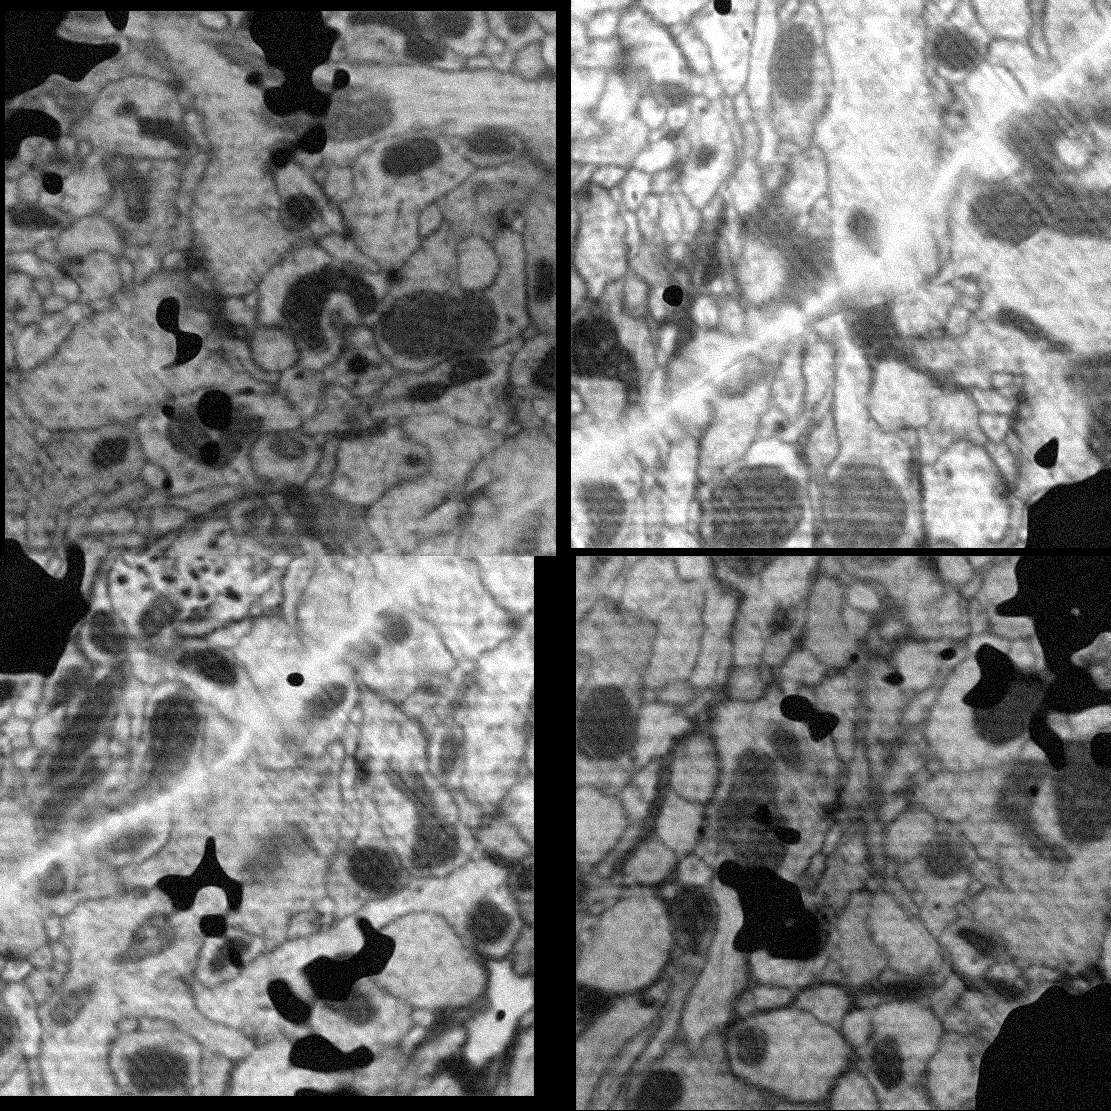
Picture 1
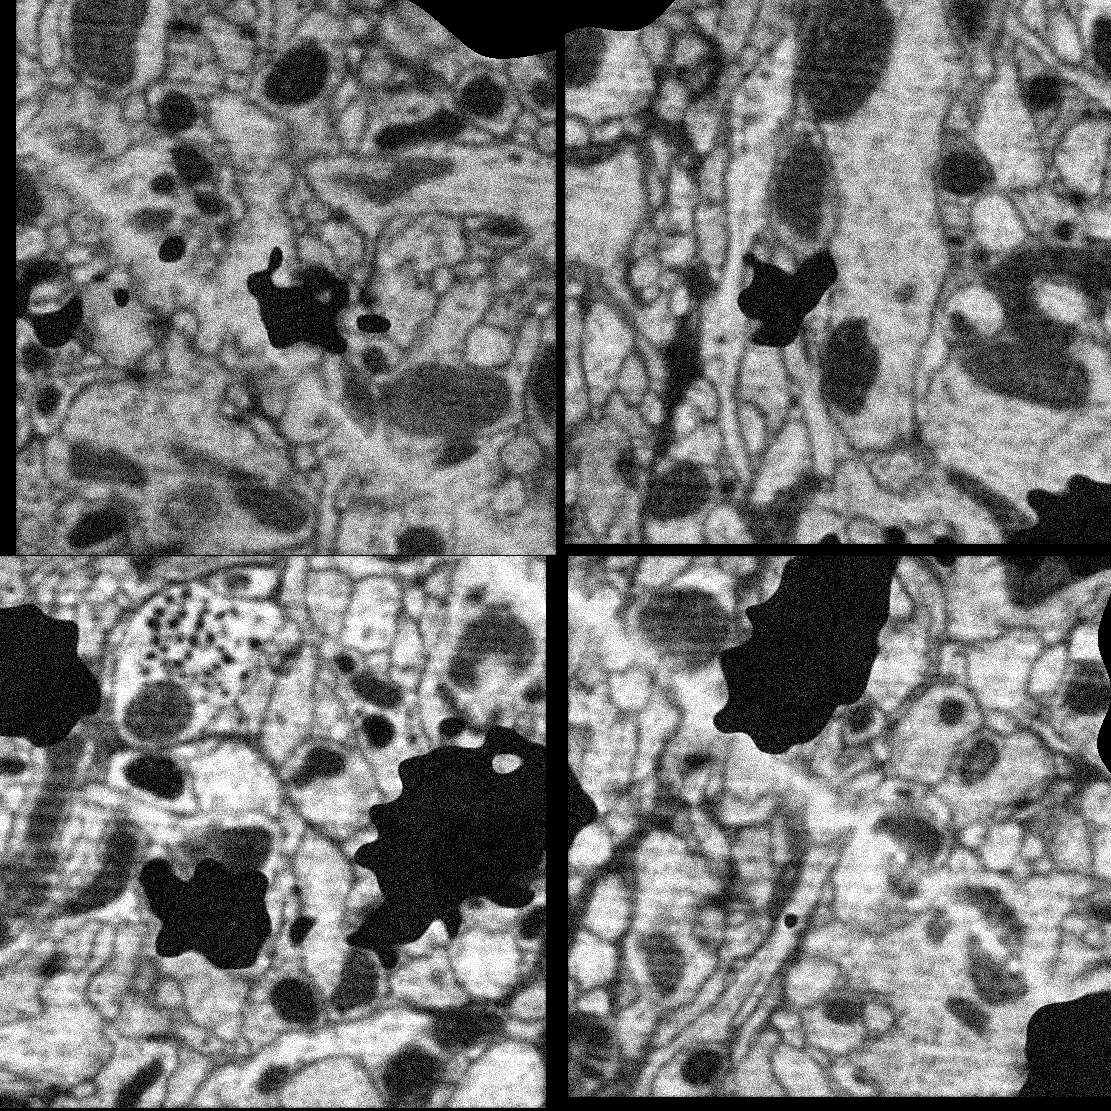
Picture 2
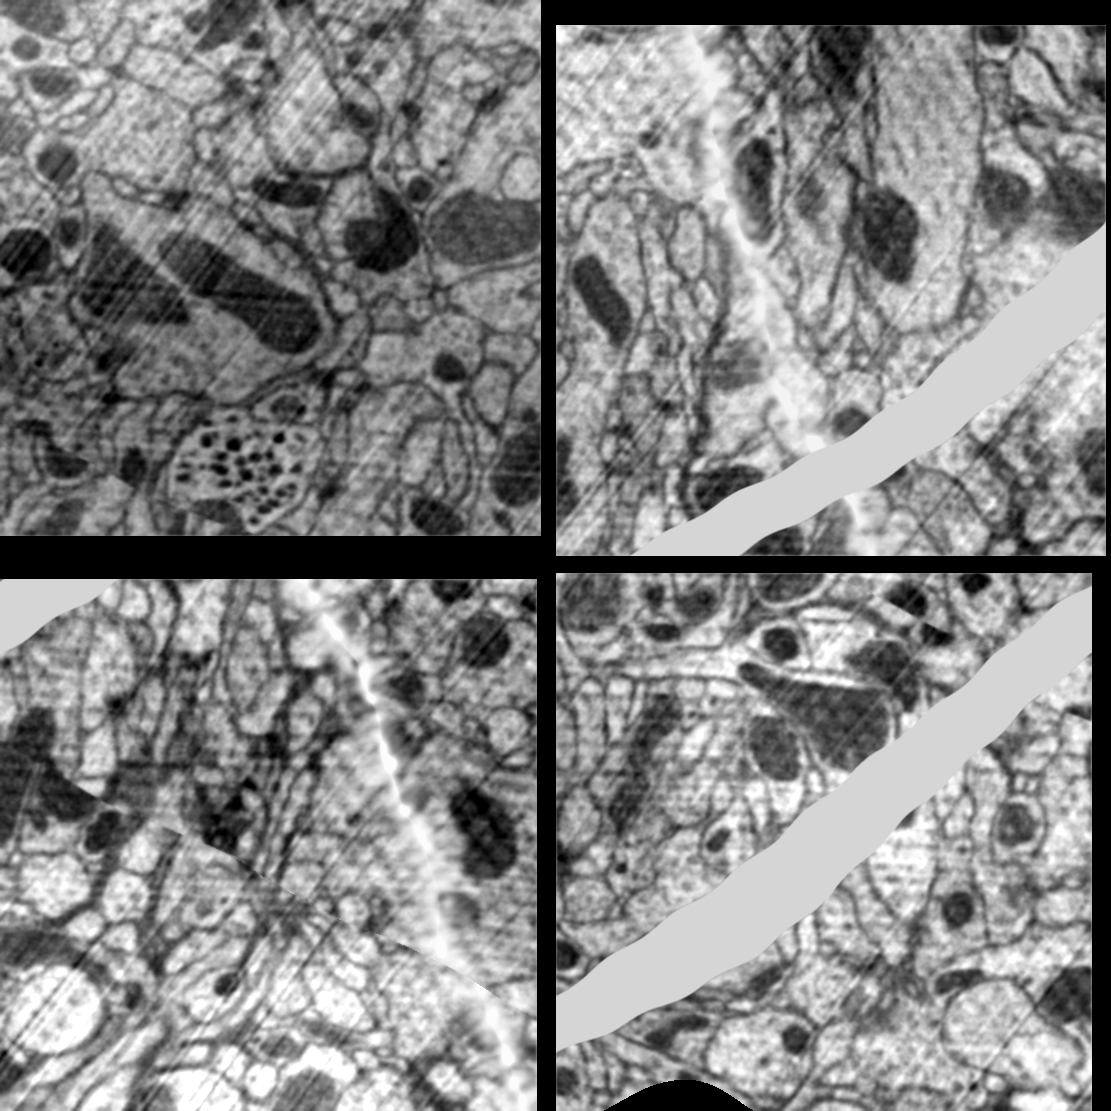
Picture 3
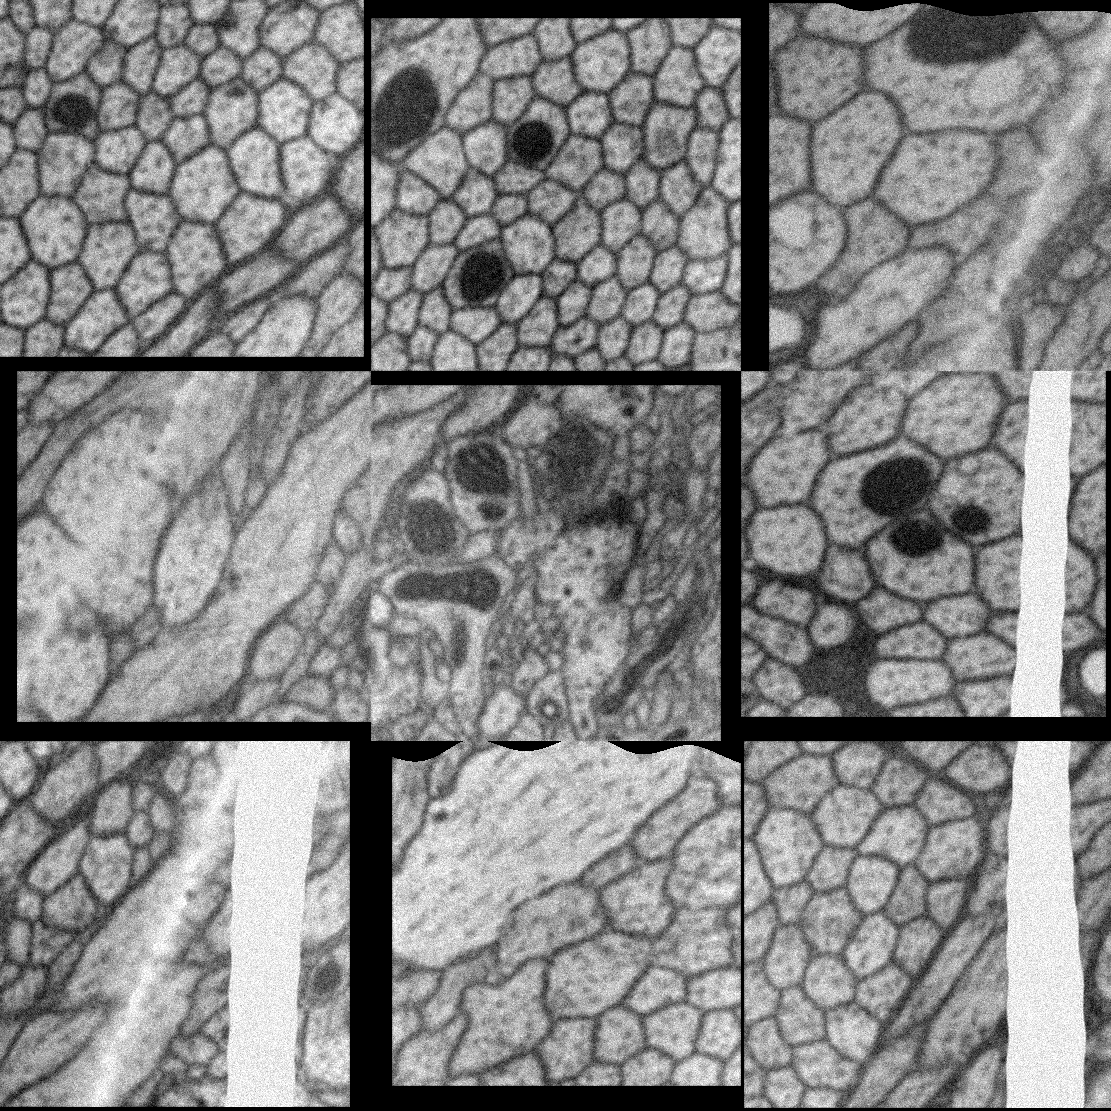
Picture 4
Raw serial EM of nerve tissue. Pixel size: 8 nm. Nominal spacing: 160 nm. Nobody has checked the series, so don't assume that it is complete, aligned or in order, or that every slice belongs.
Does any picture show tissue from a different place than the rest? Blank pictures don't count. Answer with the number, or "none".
4

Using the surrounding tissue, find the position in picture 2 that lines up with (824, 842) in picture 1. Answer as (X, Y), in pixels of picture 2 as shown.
(729, 978)

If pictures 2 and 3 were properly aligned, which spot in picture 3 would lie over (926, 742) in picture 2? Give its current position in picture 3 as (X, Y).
(419, 630)

